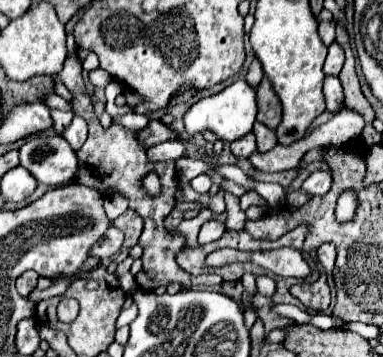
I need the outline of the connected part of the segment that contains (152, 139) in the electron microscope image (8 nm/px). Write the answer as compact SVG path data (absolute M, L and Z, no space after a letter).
M154 119L154 121L150 121L150 125L146 129L142 129L138 133L138 139L142 139L142 143L146 143L146 147L152 147L152 145L158 145L158 143L164 143L164 141L180 139L180 133Z

